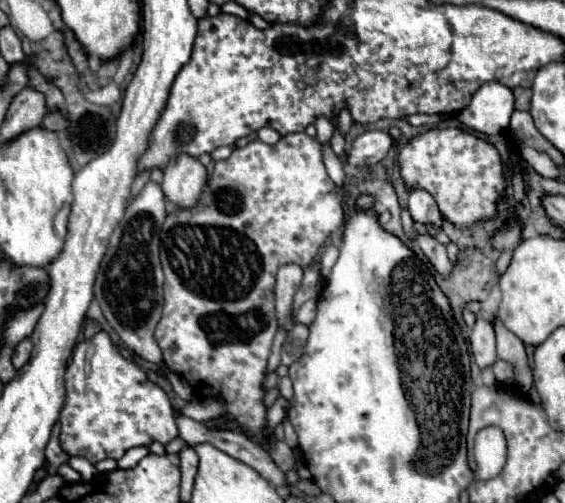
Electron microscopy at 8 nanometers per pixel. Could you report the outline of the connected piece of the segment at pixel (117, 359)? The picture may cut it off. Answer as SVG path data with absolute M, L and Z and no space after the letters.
M105 330L77 344L65 372L65 394L67 398L59 416L59 440L67 456L81 456L97 464L105 458L119 460L135 446L149 446L151 442L165 446L179 436L167 394L153 384L141 368L115 352Z

